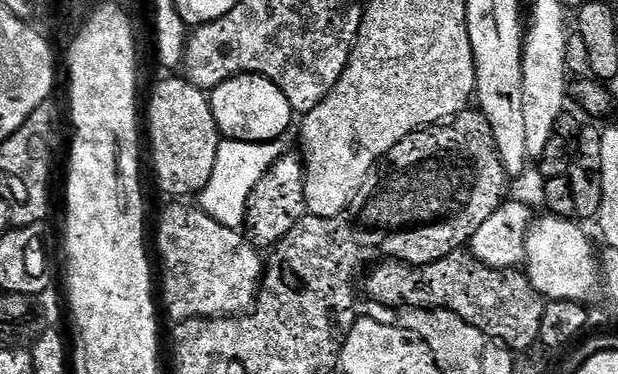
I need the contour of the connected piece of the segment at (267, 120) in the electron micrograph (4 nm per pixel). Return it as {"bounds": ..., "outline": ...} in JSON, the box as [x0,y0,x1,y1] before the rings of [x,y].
{"bounds":[209,74,295,142],"outline":[[[240,74],[227,79],[211,91],[209,103],[211,112],[215,116],[218,134],[222,139],[231,142],[275,142],[286,137],[284,134],[288,132],[293,118],[295,122],[295,112],[287,100],[287,96],[283,96],[281,89],[270,78],[264,78],[258,74]]]}

